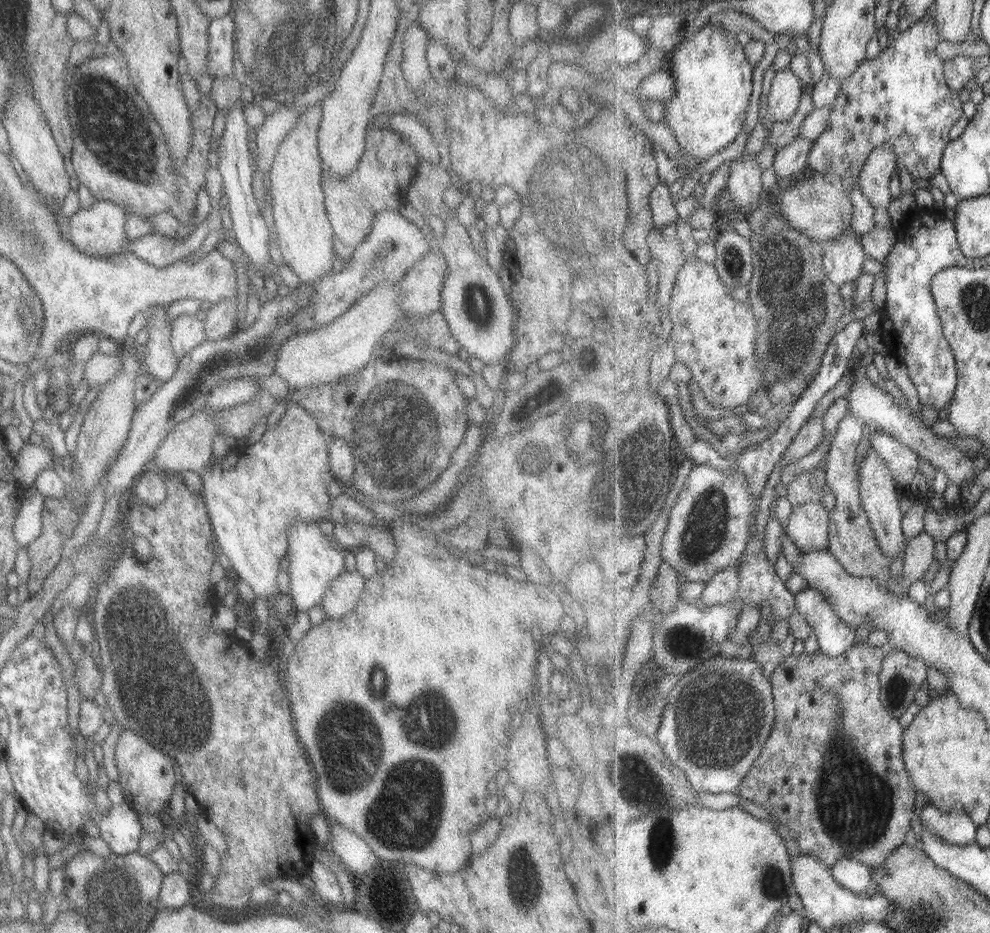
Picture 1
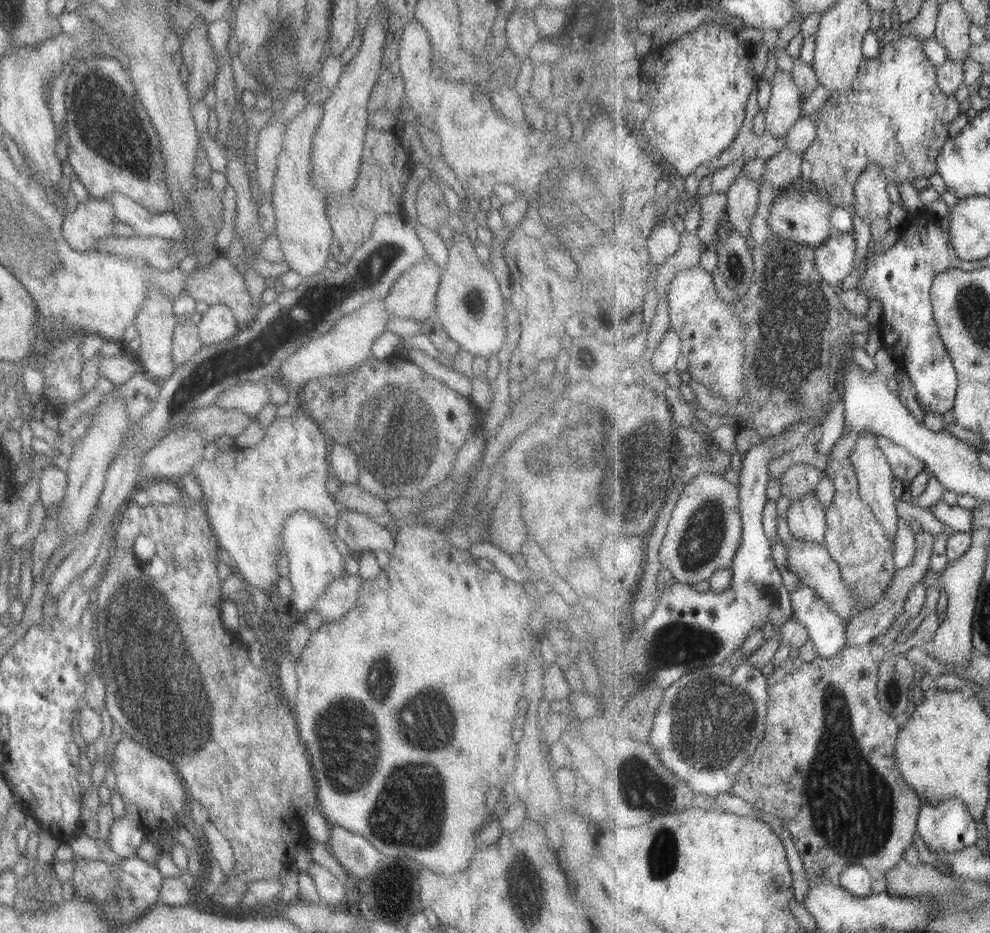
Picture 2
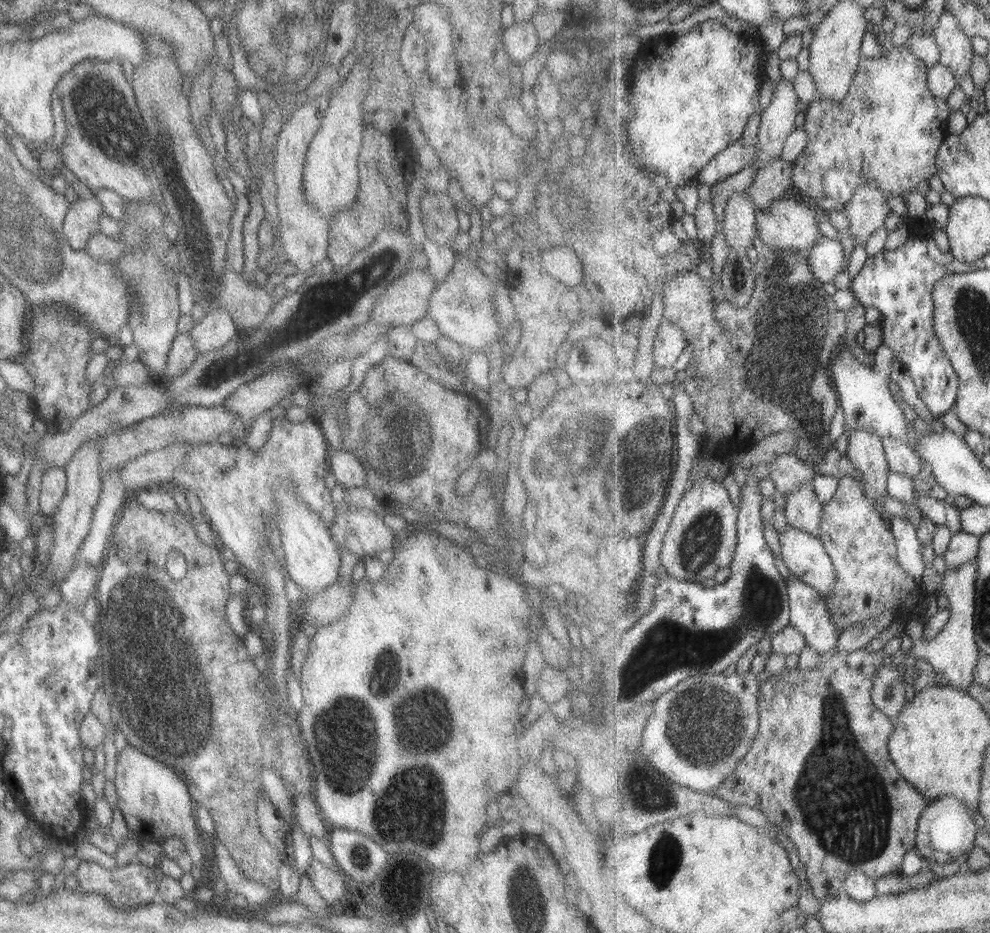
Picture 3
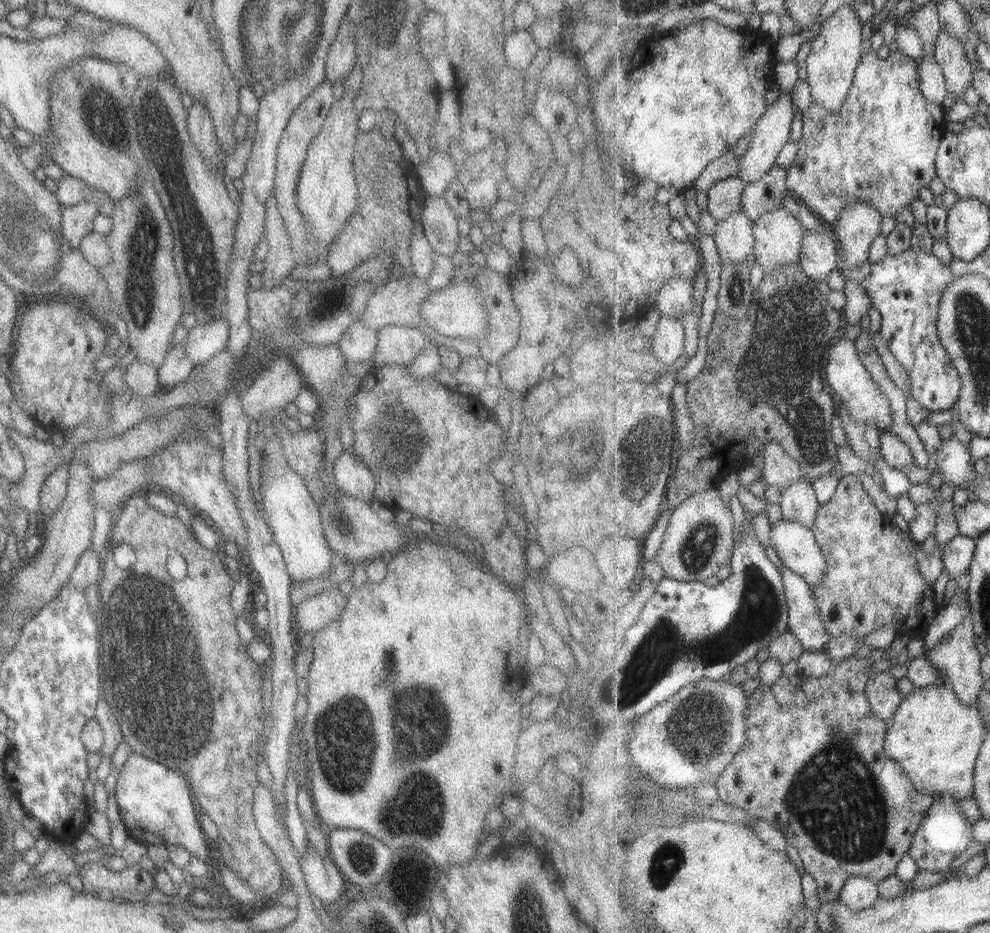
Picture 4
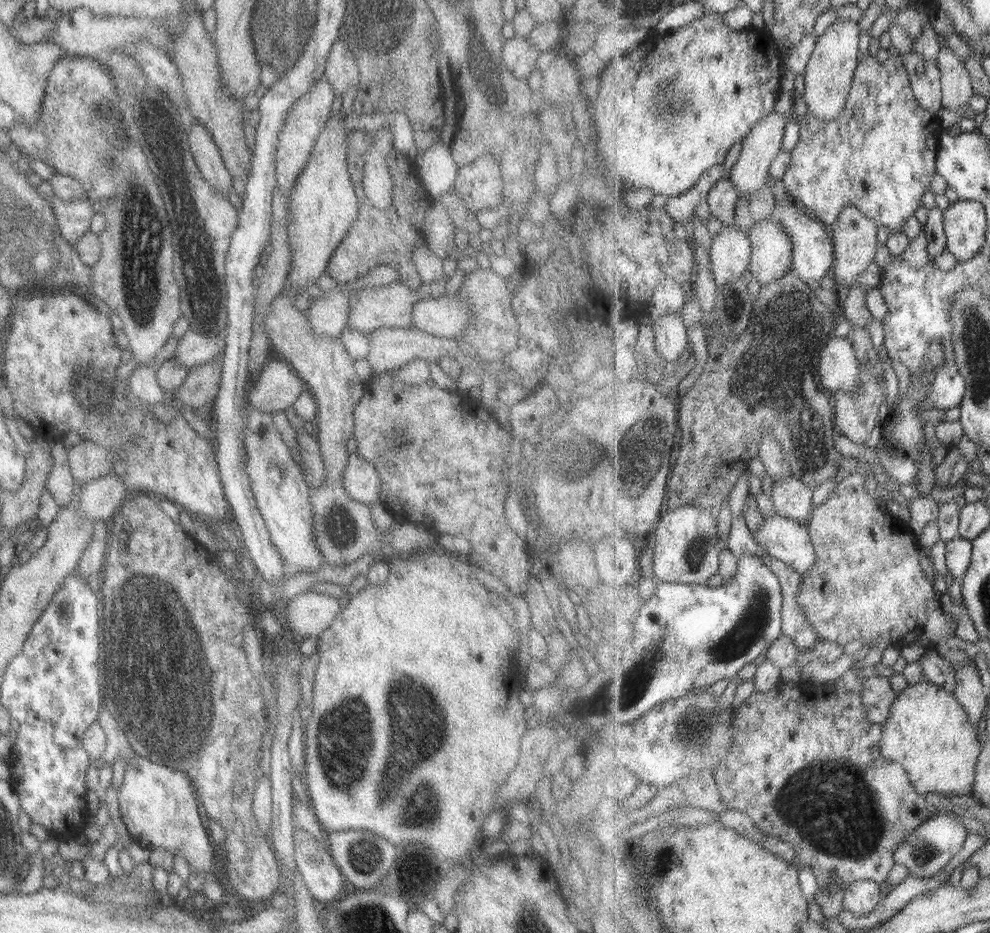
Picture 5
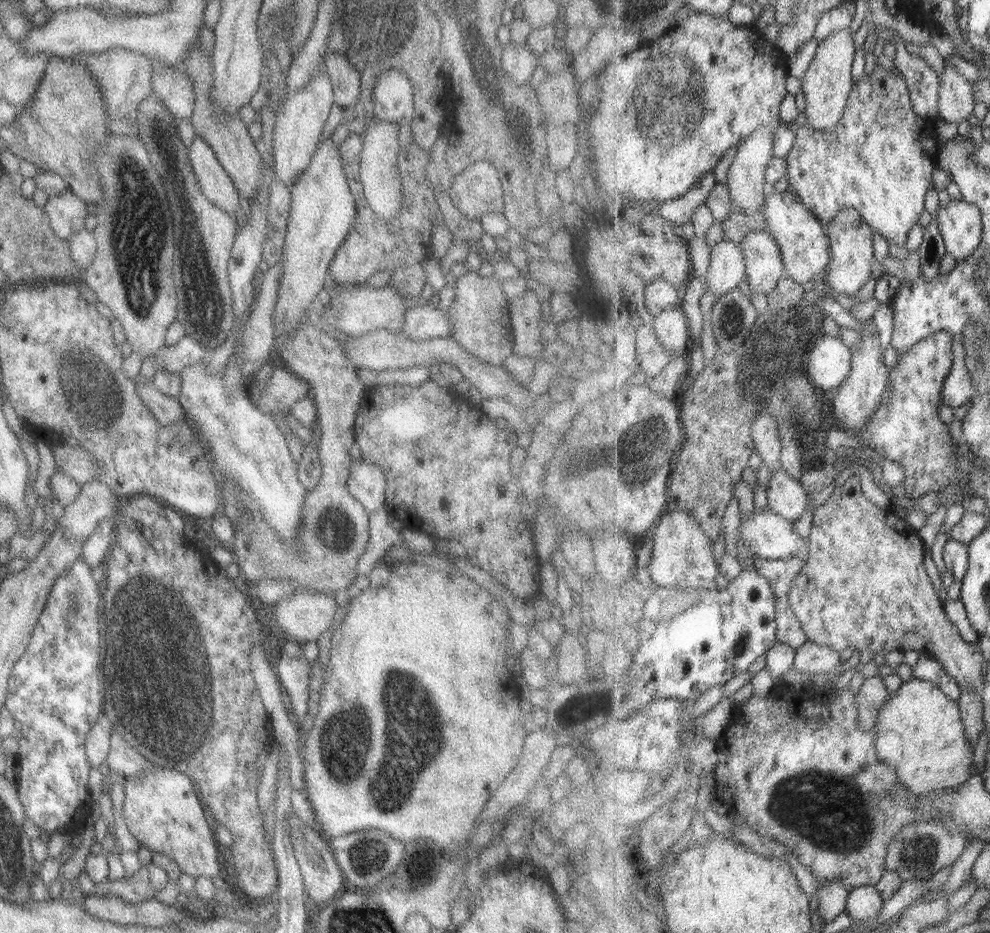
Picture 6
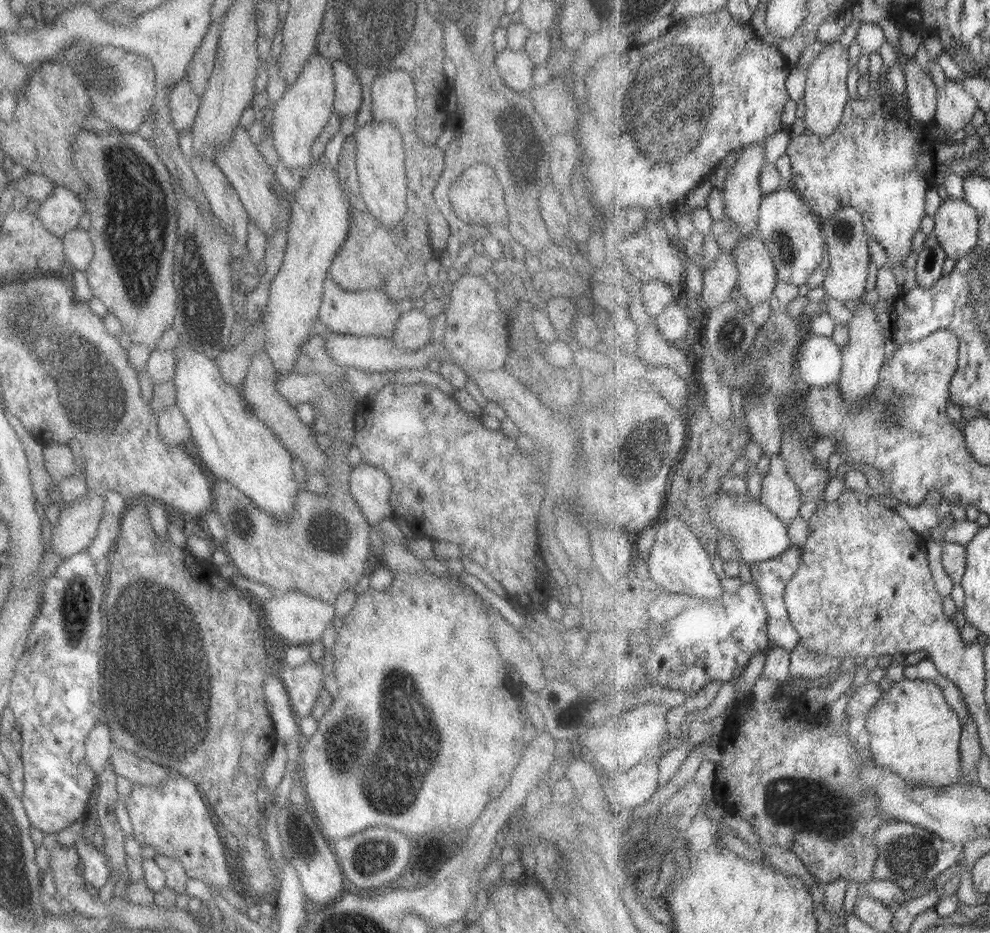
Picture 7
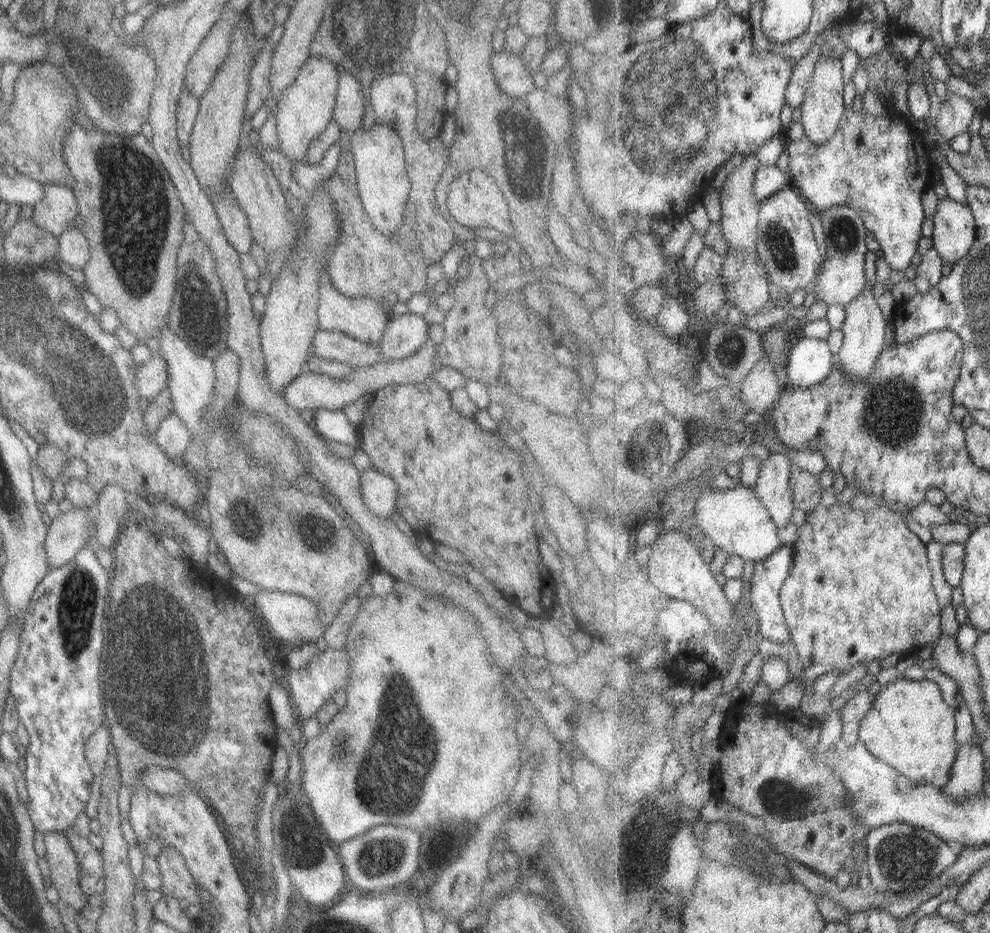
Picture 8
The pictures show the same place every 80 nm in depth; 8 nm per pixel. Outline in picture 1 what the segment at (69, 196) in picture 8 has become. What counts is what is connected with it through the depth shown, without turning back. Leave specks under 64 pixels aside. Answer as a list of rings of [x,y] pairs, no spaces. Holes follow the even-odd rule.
[[[96,200],[87,208],[79,207],[79,210],[69,217],[67,240],[78,252],[87,256],[105,257],[123,253],[128,241],[123,229],[126,219],[121,207],[107,200]]]

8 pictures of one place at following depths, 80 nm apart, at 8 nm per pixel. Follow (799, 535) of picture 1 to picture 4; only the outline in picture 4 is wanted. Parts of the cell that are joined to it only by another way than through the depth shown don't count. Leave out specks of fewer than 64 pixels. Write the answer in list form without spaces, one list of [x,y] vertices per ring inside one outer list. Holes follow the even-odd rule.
[[[807,480],[797,481],[780,490],[778,503],[785,519],[800,522],[810,529],[821,508],[814,485]]]

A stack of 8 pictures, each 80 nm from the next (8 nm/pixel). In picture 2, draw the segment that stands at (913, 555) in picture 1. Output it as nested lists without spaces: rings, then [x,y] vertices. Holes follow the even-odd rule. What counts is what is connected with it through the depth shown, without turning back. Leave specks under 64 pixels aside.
[[[920,529],[916,534],[917,539],[917,552],[914,556],[913,564],[902,568],[897,571],[896,578],[892,580],[892,584],[888,587],[888,592],[885,595],[884,600],[879,600],[871,608],[867,608],[861,612],[856,617],[852,618],[851,622],[848,622],[848,631],[846,632],[847,647],[854,648],[855,646],[865,646],[873,642],[878,635],[882,634],[897,622],[903,615],[903,606],[905,606],[905,600],[913,588],[915,582],[921,582],[929,570],[929,562],[931,562],[931,556],[933,556],[933,547],[935,542],[935,535],[931,532],[926,532]]]

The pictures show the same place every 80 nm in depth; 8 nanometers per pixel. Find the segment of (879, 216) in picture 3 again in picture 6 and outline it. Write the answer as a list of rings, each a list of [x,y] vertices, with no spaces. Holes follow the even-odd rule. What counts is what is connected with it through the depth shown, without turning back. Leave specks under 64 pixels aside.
[[[845,208],[844,211],[839,212],[836,219],[829,221],[826,225],[832,250],[832,259],[824,277],[827,282],[826,290],[831,295],[855,296],[878,273],[873,258],[875,256],[873,254],[875,230],[855,208]]]

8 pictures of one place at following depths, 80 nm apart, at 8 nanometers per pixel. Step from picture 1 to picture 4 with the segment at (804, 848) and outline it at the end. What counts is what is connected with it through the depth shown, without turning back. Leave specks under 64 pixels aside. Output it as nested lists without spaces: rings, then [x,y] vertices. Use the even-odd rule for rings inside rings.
[[[856,656],[837,661],[833,664],[833,669],[827,675],[817,677],[807,677],[801,673],[794,676],[783,676],[775,685],[757,687],[753,694],[748,698],[749,712],[747,712],[747,721],[749,727],[747,731],[747,740],[744,747],[735,755],[733,762],[722,772],[719,780],[715,784],[717,793],[723,802],[723,806],[730,808],[741,808],[750,816],[767,821],[772,826],[780,830],[785,836],[787,843],[798,851],[802,859],[805,872],[811,873],[818,882],[818,896],[824,906],[835,902],[840,896],[841,889],[853,876],[863,876],[872,879],[876,883],[889,878],[895,874],[897,864],[901,858],[908,854],[909,847],[912,846],[915,835],[922,820],[926,817],[929,809],[941,799],[936,794],[923,794],[917,791],[915,784],[906,774],[905,769],[894,760],[891,760],[886,753],[886,736],[888,734],[888,722],[883,719],[877,719],[873,708],[868,699],[868,682],[875,675],[871,671],[871,659],[868,657],[856,658]]]

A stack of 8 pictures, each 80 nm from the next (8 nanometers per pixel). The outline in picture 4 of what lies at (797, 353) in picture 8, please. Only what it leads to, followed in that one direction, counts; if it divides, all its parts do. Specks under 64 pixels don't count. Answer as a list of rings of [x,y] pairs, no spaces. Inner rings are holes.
[[[841,335],[831,345],[829,352],[824,366],[824,379],[832,386],[839,403],[848,406],[848,411],[855,420],[871,421],[878,426],[881,433],[889,433],[893,426],[891,404],[886,397],[881,395],[879,385],[873,382],[871,374],[863,366],[863,362],[855,350],[855,341]]]

